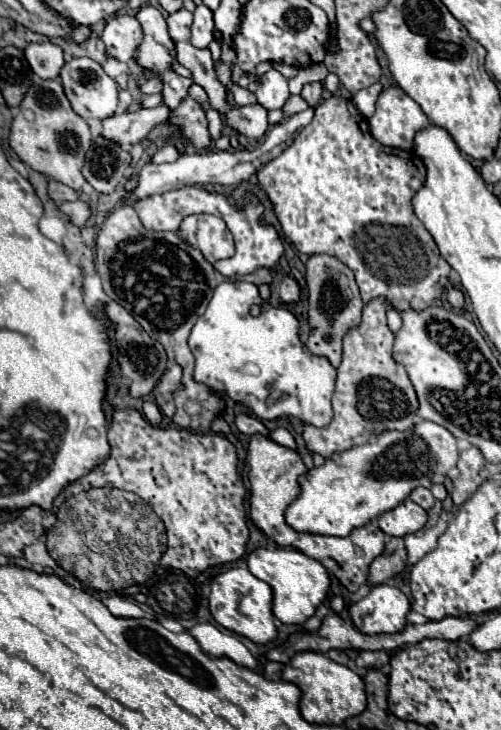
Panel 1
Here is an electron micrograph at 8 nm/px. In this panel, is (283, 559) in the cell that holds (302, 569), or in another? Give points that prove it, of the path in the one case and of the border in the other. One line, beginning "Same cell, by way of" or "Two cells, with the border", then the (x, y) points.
Same cell, by way of (295, 569)

